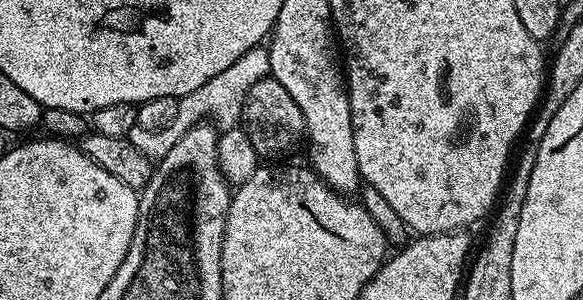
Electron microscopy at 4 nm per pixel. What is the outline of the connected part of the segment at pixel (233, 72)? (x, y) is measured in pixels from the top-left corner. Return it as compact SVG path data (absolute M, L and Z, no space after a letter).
M253 47L247 53L243 53L233 65L228 69L223 69L216 77L211 77L206 85L201 85L199 89L193 90L178 99L175 107L175 116L171 123L157 131L151 131L145 127L133 127L127 131L127 137L133 145L142 149L149 147L161 147L160 150L166 151L174 147L181 139L183 133L196 127L198 123L215 118L214 124L220 130L236 128L242 120L244 114L245 100L248 91L257 81L266 78L271 72L270 52L264 47Z

